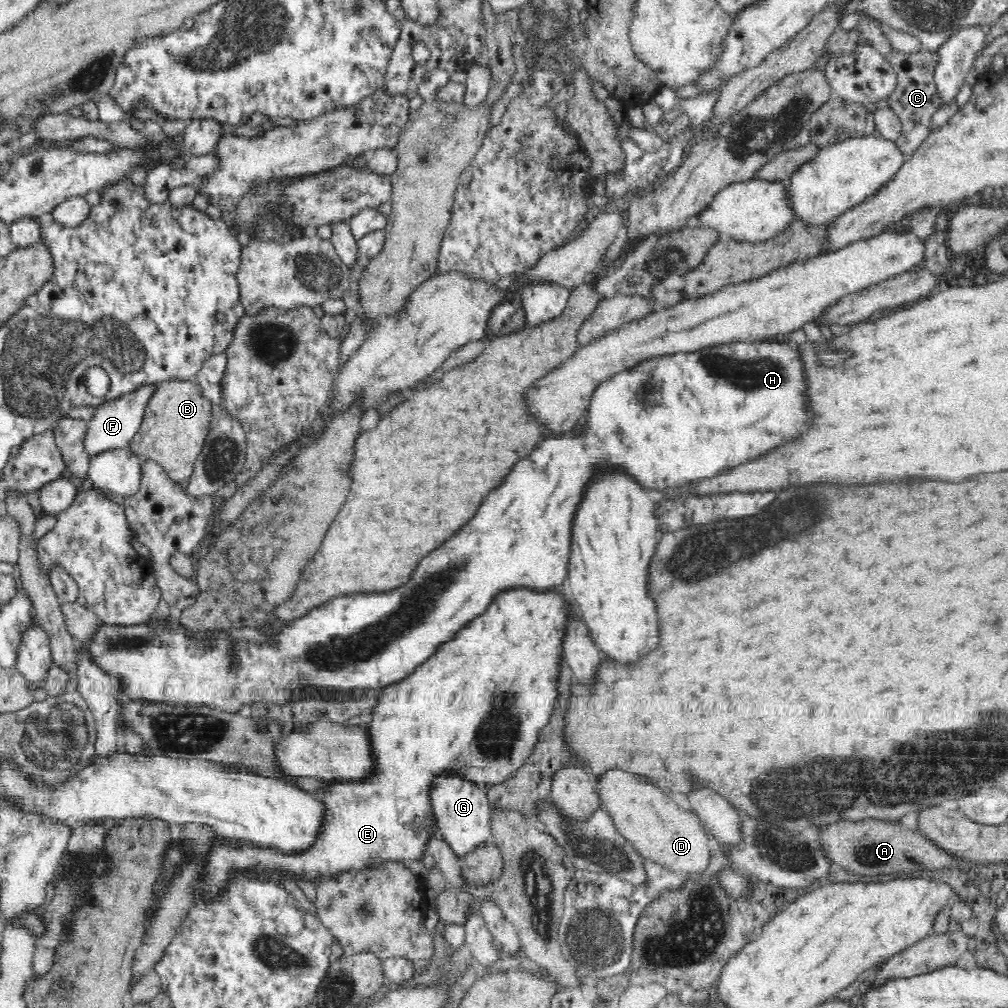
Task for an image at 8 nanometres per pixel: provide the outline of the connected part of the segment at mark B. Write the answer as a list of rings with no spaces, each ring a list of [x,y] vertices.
[[[171,380],[155,383],[149,399],[143,406],[141,425],[129,440],[128,446],[141,463],[147,460],[156,461],[174,482],[183,485],[192,476],[194,463],[212,428],[211,406],[212,403],[203,395],[196,381]]]

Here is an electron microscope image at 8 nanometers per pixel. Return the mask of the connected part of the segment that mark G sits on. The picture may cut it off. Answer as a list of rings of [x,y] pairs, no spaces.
[[[444,771],[430,781],[429,799],[439,834],[450,843],[460,858],[484,841],[489,841],[492,818],[490,801],[482,786],[466,777],[460,777],[456,771]]]

